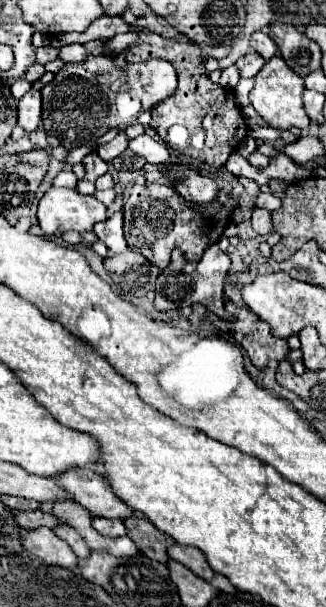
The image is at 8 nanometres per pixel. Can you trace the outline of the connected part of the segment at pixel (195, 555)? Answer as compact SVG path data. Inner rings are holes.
M170 544L170 546L168 546L168 556L170 556L172 560L182 562L184 566L188 566L188 568L190 568L198 578L202 578L202 580L208 580L208 582L210 582L212 576L214 576L214 570L208 566L204 554L202 554L198 548L194 548L194 546Z

